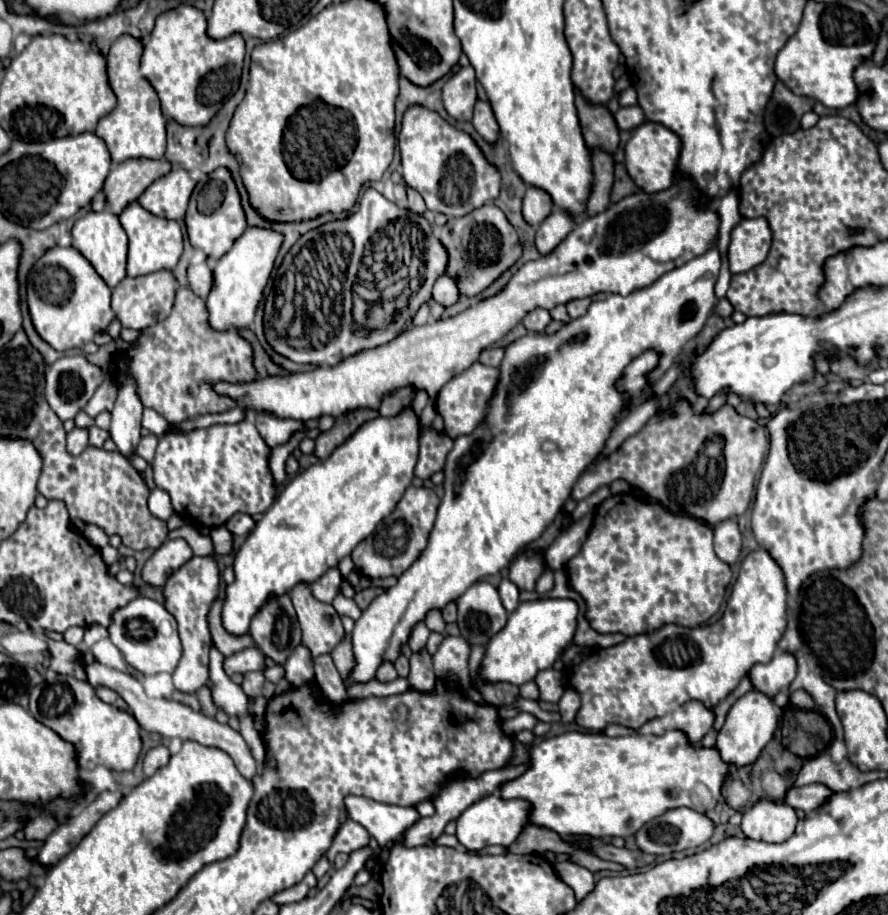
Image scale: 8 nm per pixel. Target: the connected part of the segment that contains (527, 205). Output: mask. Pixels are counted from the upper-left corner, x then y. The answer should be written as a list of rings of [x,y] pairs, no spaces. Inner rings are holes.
[[[528,186],[526,196],[524,196],[524,220],[532,226],[538,226],[548,214],[552,212],[552,198],[546,190],[536,188],[536,186]]]

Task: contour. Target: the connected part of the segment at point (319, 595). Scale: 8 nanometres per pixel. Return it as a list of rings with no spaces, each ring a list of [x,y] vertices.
[[[330,568],[322,578],[318,578],[310,590],[312,596],[320,602],[332,602],[336,594],[340,594],[340,584],[342,584],[342,574],[338,568]]]

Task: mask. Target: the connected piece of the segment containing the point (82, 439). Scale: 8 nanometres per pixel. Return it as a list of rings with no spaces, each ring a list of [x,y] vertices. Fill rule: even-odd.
[[[74,428],[68,434],[68,452],[70,454],[80,454],[88,446],[88,430],[86,428]]]

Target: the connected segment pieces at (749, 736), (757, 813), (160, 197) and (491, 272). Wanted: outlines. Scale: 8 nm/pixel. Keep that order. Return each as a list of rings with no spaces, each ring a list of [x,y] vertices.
[[[752,690],[748,694],[744,694],[742,698],[738,698],[728,716],[726,716],[726,722],[722,726],[722,730],[718,732],[718,738],[716,738],[716,750],[720,754],[720,758],[728,764],[728,766],[748,766],[748,764],[754,764],[762,752],[762,748],[772,740],[772,734],[777,729],[779,718],[774,712],[774,706],[772,706],[772,700],[766,698],[764,694]]]
[[[760,800],[742,814],[742,832],[746,838],[764,842],[784,842],[794,834],[798,816],[792,806]]]
[[[172,168],[166,176],[152,182],[140,196],[140,204],[154,216],[168,220],[182,220],[190,194],[194,190],[194,180],[184,168]]]
[[[484,204],[462,218],[450,218],[438,232],[438,238],[448,252],[446,274],[456,278],[460,298],[472,298],[486,290],[522,256],[516,230],[494,204]]]

